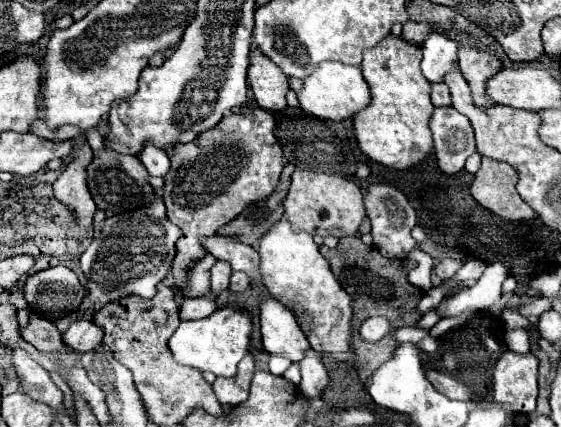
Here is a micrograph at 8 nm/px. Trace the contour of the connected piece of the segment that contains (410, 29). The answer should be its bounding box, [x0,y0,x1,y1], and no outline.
[402,21,434,45]

